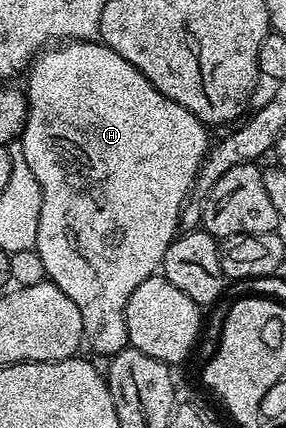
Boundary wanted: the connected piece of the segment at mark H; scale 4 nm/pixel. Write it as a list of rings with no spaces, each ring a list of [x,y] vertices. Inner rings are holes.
[[[64,41],[51,49],[45,49],[32,60],[27,68],[28,87],[26,94],[28,97],[28,116],[24,133],[18,140],[19,150],[24,152],[26,165],[30,165],[30,170],[34,172],[34,177],[38,177],[38,185],[42,189],[42,213],[38,217],[38,237],[34,250],[38,257],[42,257],[44,274],[74,305],[78,305],[78,313],[82,313],[82,329],[84,339],[103,357],[117,355],[119,351],[129,346],[128,334],[126,333],[126,301],[130,301],[130,293],[142,285],[152,275],[161,270],[166,249],[171,245],[172,240],[178,234],[180,227],[180,210],[184,208],[184,201],[188,198],[191,190],[196,185],[196,174],[202,165],[204,155],[210,146],[208,139],[209,128],[190,109],[182,109],[178,101],[170,101],[126,57],[118,57],[114,49],[110,49],[102,41]]]

